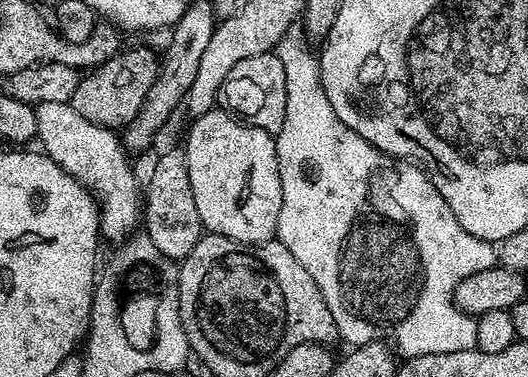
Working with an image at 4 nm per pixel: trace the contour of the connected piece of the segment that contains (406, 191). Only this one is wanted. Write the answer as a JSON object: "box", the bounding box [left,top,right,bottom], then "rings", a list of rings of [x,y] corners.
{"box":[274,32,497,356],"rings":[[[289,32],[279,42],[277,53],[281,64],[285,68],[285,124],[281,128],[279,134],[274,135],[275,147],[277,148],[277,160],[279,161],[279,171],[281,172],[281,216],[279,217],[279,229],[277,231],[278,241],[285,244],[285,248],[289,248],[289,252],[293,252],[293,256],[297,256],[297,264],[301,264],[301,268],[305,268],[305,272],[309,272],[309,276],[313,276],[313,284],[317,284],[317,288],[321,292],[321,296],[325,296],[325,304],[329,304],[329,312],[335,321],[335,329],[340,339],[351,342],[352,347],[360,346],[366,342],[382,342],[386,340],[400,355],[403,356],[425,356],[426,354],[448,354],[449,352],[457,352],[458,350],[476,349],[475,341],[477,340],[477,328],[475,327],[475,318],[472,315],[464,314],[458,306],[455,305],[455,288],[461,285],[469,276],[473,276],[477,272],[485,272],[489,268],[493,268],[497,264],[497,250],[494,245],[485,240],[481,240],[477,236],[473,236],[469,232],[465,232],[465,228],[461,228],[461,224],[457,224],[457,216],[453,216],[453,212],[449,208],[449,204],[445,204],[445,196],[441,196],[441,192],[437,192],[437,188],[431,182],[431,176],[423,169],[422,166],[410,160],[396,160],[390,154],[382,154],[382,152],[373,144],[369,144],[361,136],[357,136],[357,132],[353,132],[353,128],[349,128],[337,116],[337,112],[333,112],[333,104],[329,104],[329,100],[325,96],[325,88],[319,79],[319,59],[309,47],[308,39],[299,32]]]}

